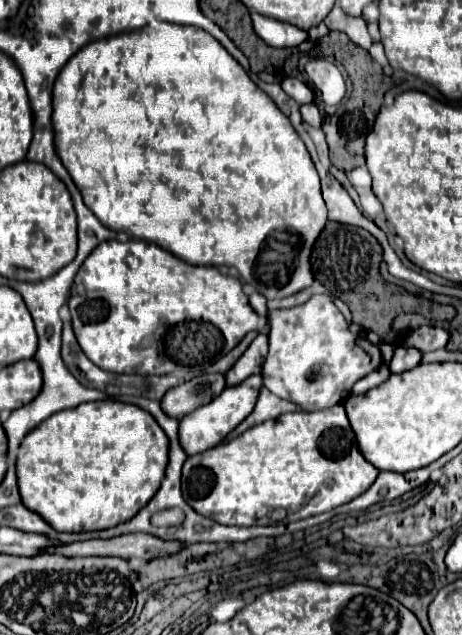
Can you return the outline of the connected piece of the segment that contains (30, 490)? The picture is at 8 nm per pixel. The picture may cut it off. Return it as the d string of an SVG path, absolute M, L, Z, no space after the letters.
M115 399L89 401L45 419L21 443L17 487L21 503L41 515L55 531L101 531L129 521L157 493L165 475L169 441L157 421L141 407Z

